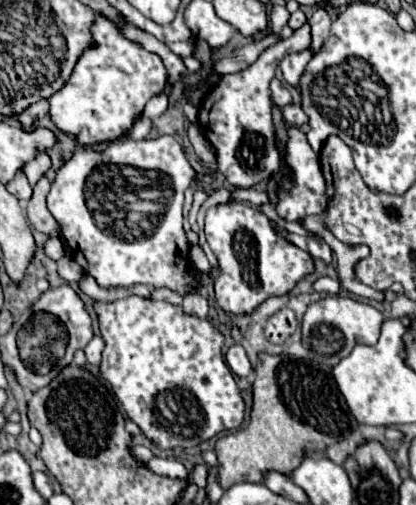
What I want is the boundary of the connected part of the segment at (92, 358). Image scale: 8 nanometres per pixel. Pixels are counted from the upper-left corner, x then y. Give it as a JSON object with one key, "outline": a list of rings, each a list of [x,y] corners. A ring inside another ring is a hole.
{"outline":[[[93,336],[93,340],[85,346],[85,354],[87,354],[87,362],[89,364],[99,364],[101,362],[101,352],[103,352],[103,338],[101,336]]]}

